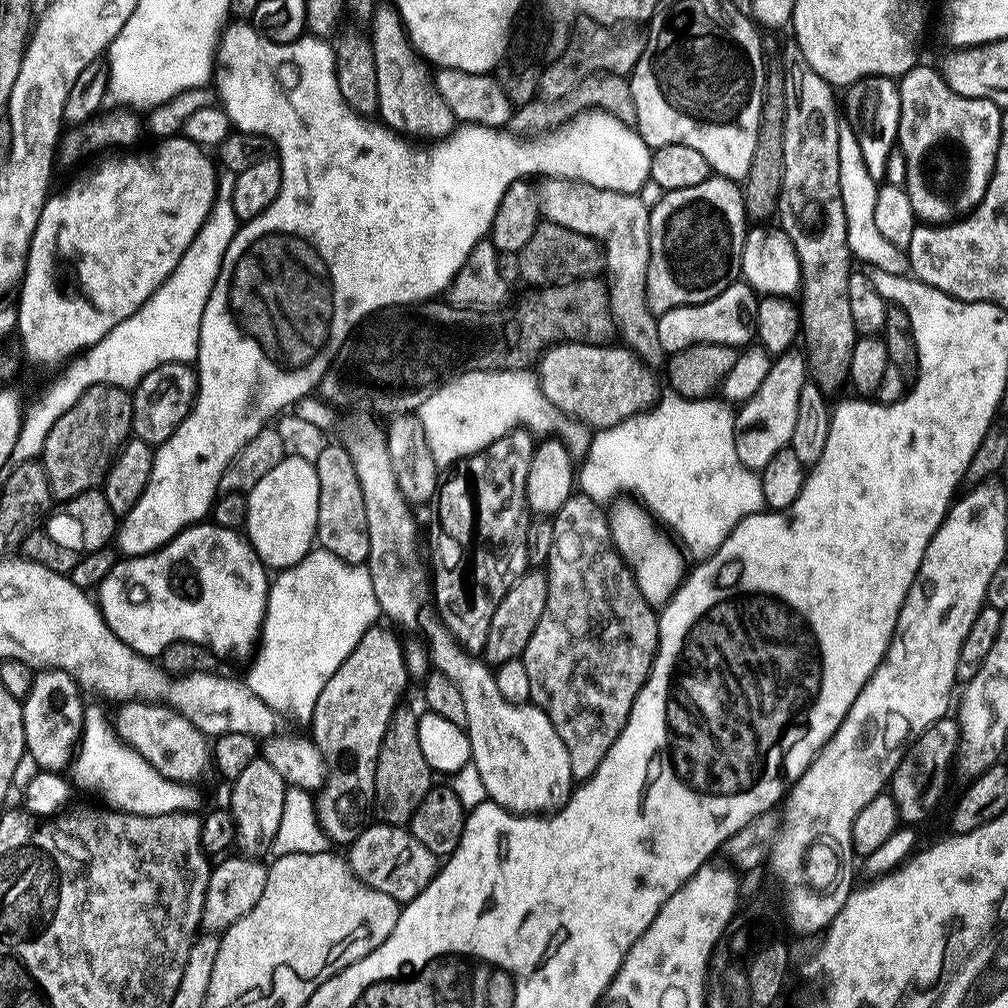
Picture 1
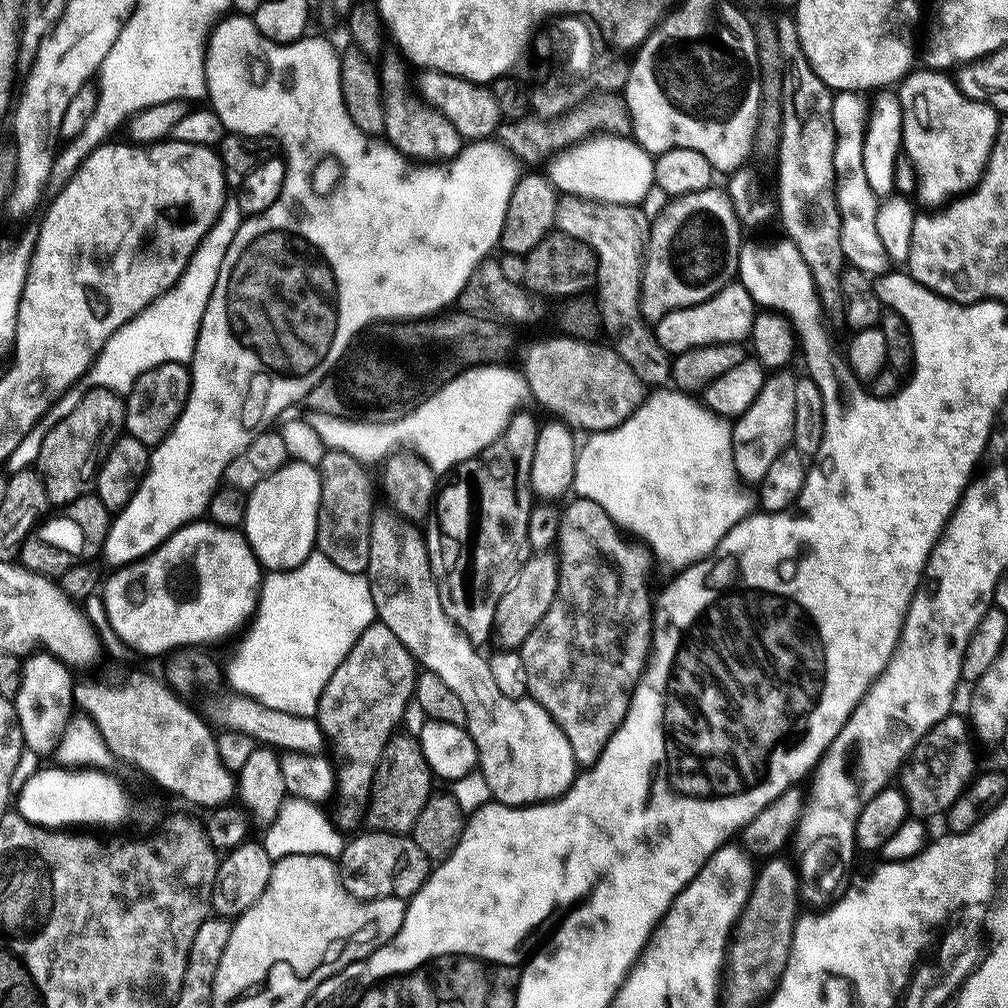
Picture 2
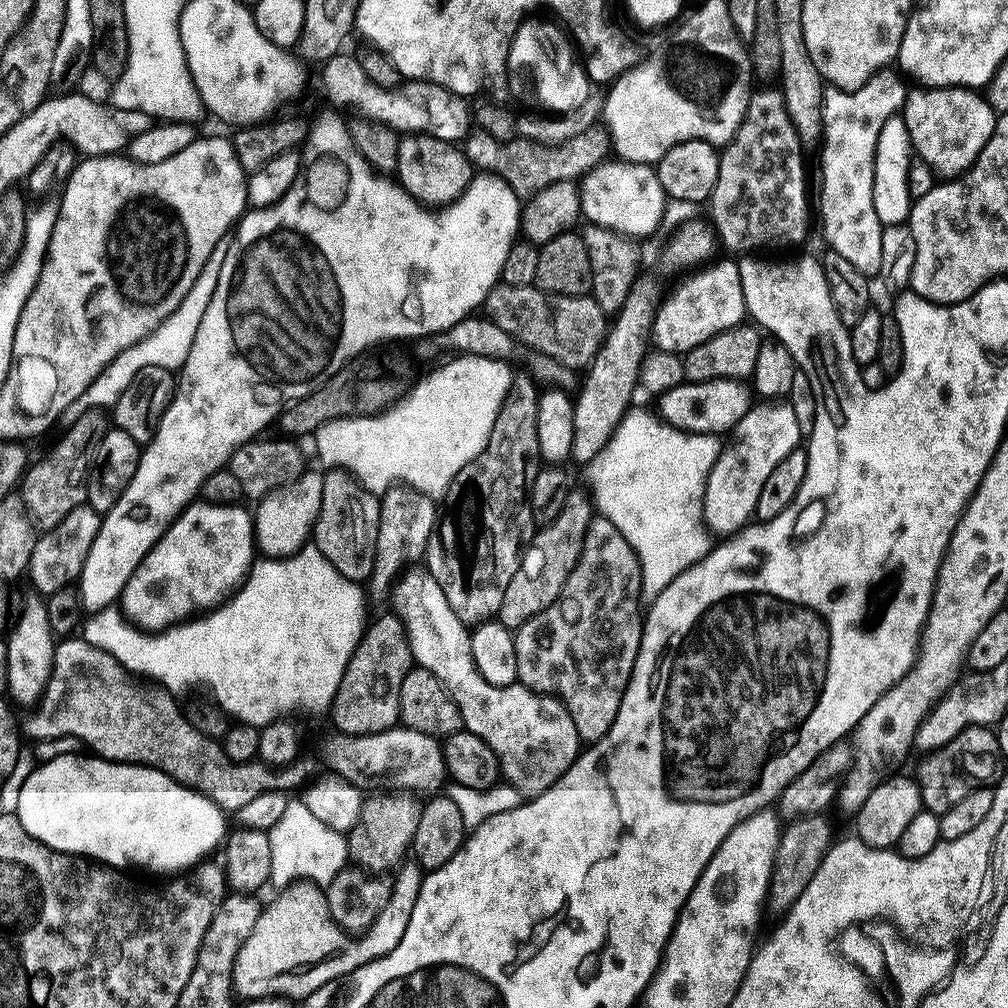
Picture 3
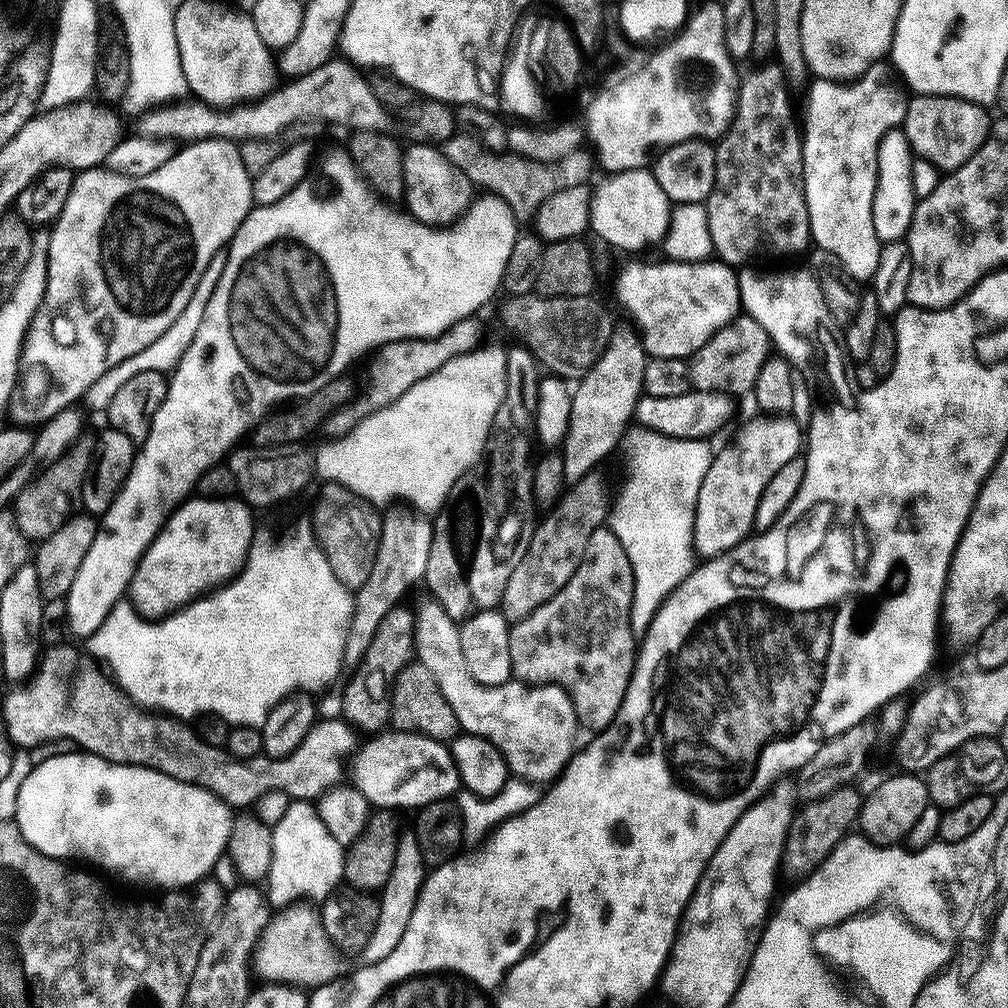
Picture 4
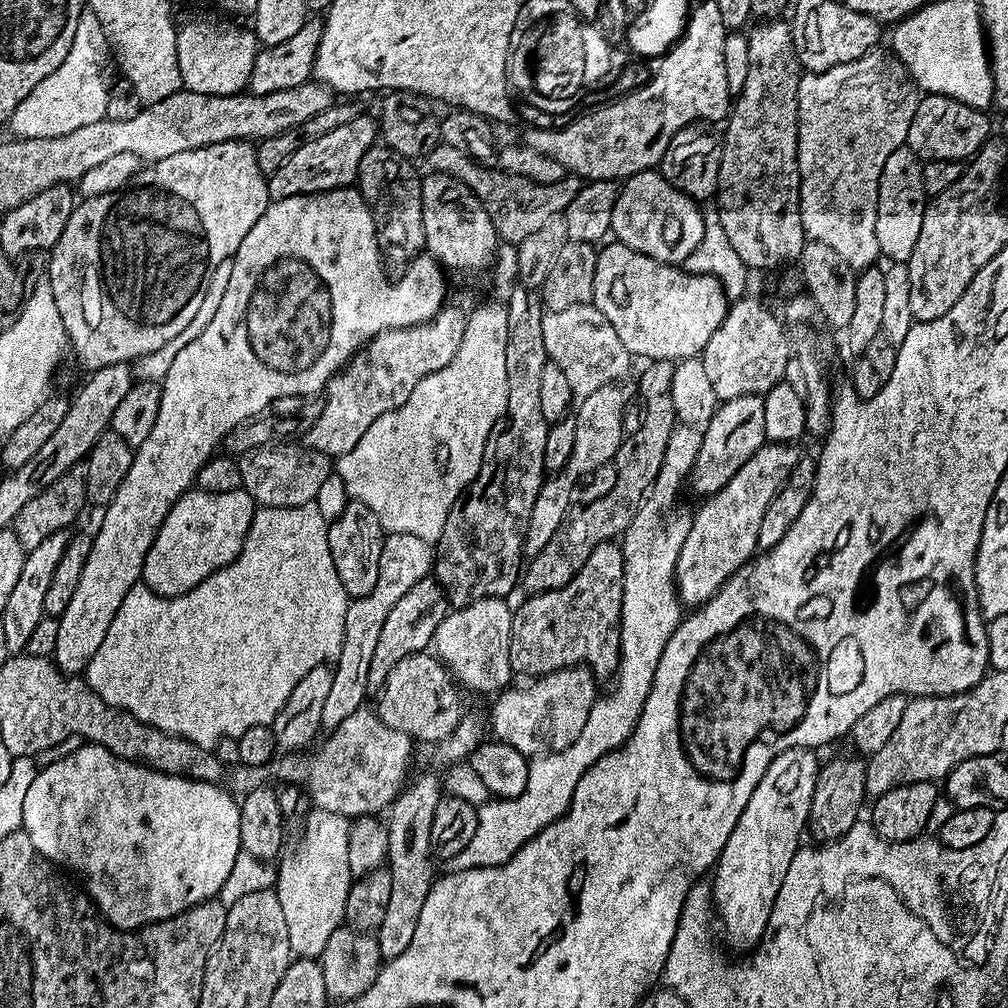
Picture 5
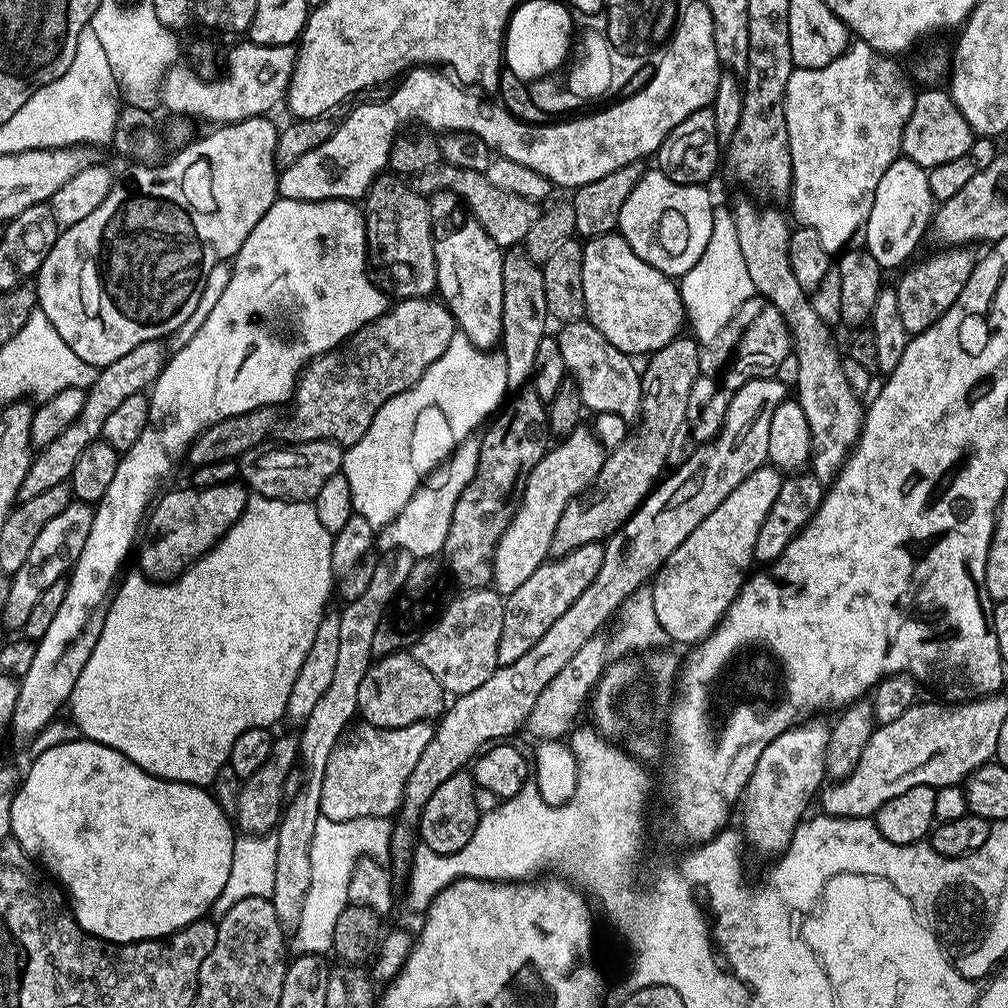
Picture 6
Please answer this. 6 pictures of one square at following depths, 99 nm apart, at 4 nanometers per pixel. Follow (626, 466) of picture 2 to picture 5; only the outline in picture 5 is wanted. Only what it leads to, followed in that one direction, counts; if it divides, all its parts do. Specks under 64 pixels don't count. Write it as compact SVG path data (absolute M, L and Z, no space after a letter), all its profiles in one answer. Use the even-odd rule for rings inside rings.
M677 426L672 431L656 480L633 516L627 531L623 533L624 597L620 607L621 657L615 673L616 685L609 696L591 701L588 721L575 742L566 751L547 757L548 776L552 780L561 780L567 786L575 785L585 768L592 767L601 756L607 756L609 752L623 745L625 733L635 725L641 709L644 708L648 692L652 689L658 658L662 656L662 650L682 616L677 595L674 593L674 579L676 559L688 533L689 521L676 516L673 520L666 521L664 528L660 528L660 519L675 502L676 495L680 492L680 483L685 483L686 477L695 466L700 437L701 433L692 426Z

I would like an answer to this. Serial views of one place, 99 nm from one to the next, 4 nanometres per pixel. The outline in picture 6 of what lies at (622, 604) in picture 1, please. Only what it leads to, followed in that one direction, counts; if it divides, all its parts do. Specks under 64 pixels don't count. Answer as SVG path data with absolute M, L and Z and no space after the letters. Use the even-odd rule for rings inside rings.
M597 542L582 546L555 562L546 562L538 570L534 570L534 574L530 574L530 578L526 578L526 582L522 582L522 586L518 586L512 596L504 600L502 638L498 642L497 665L514 662L546 634L551 624L590 586L591 580L602 566L603 552L603 543Z

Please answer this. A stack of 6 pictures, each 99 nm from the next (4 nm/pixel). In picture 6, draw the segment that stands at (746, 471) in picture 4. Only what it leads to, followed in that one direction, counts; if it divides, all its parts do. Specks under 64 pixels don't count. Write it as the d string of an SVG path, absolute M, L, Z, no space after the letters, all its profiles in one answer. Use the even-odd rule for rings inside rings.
M765 466L754 470L749 477L734 487L729 497L712 514L703 518L697 529L661 566L651 581L650 595L654 614L662 630L666 630L669 641L677 640L680 644L695 646L720 625L724 611L732 605L741 586L744 585L746 579L744 571L754 564L754 542L758 542L758 530L762 530L762 522L766 522L766 514L770 514L770 506L774 506L774 498L778 498L778 490L782 490L784 479L779 468Z

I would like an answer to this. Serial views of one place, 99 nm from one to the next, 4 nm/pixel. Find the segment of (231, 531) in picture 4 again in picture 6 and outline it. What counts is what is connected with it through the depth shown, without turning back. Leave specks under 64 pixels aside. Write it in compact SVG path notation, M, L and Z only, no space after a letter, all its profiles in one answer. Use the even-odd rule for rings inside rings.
M240 482L209 488L185 486L177 492L166 492L155 501L146 520L147 527L160 528L160 533L152 545L141 543L138 548L139 571L157 582L176 579L194 561L205 556L227 534L230 526L238 522L250 495L249 489Z

